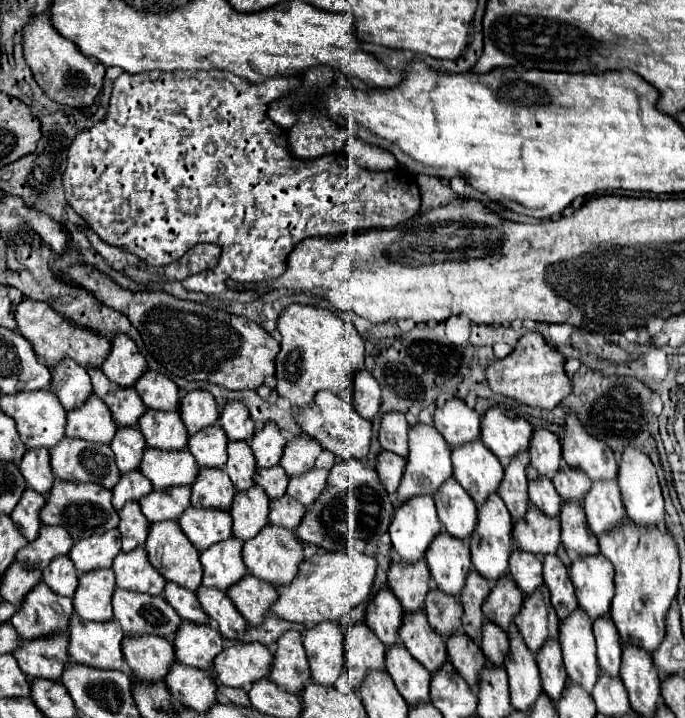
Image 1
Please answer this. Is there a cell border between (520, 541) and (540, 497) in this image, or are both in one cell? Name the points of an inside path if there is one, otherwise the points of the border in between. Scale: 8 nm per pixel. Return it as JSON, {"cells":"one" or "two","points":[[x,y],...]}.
{"cells":"two","points":[[530,505],[535,506],[535,508],[538,508],[539,510],[542,510],[543,514],[546,514],[547,516],[549,516],[549,518],[559,519]]}

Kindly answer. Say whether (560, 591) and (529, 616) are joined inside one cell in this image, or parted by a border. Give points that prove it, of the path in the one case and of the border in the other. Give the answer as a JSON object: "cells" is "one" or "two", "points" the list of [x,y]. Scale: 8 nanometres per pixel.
{"cells":"two","points":[[544,583],[549,589],[551,604],[561,622]]}

